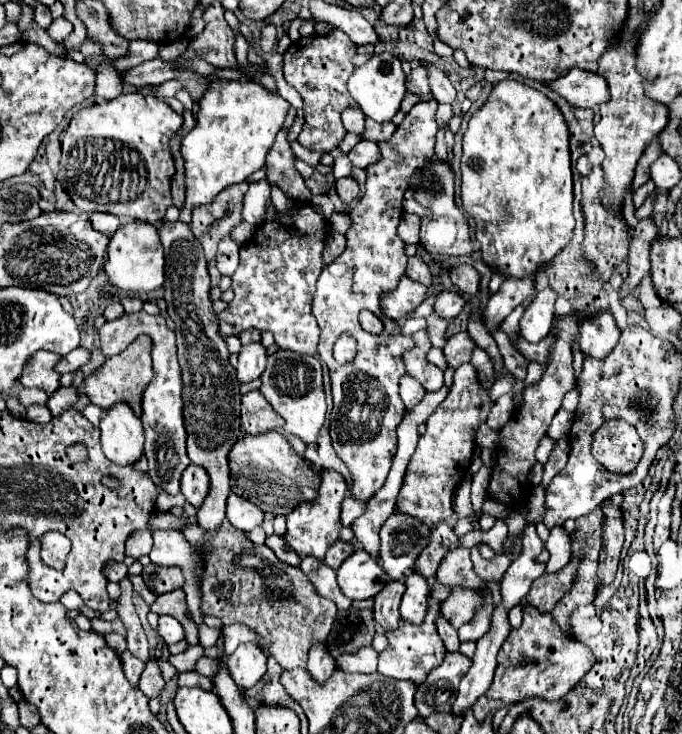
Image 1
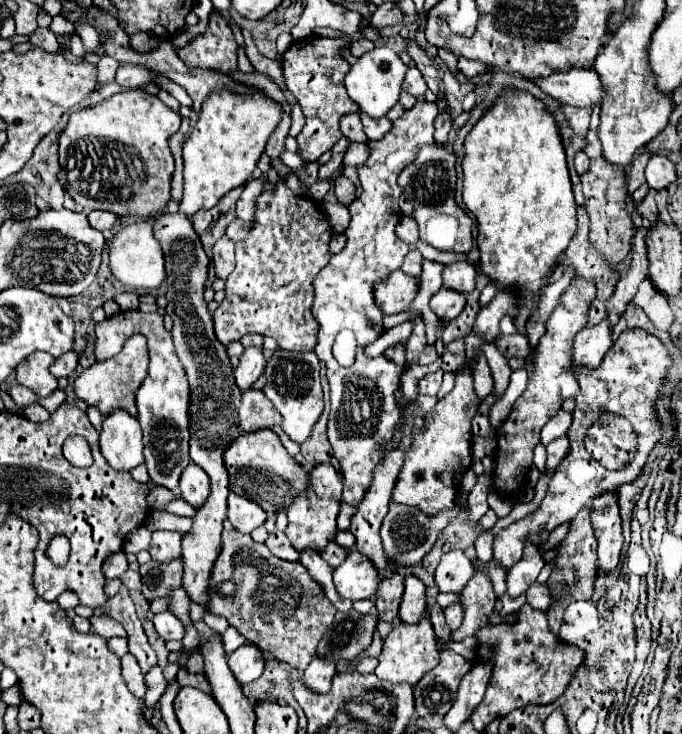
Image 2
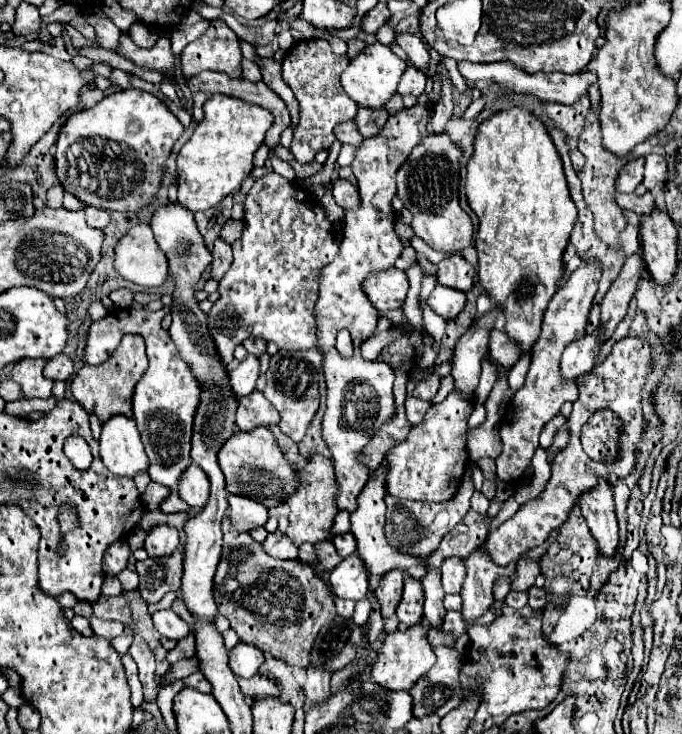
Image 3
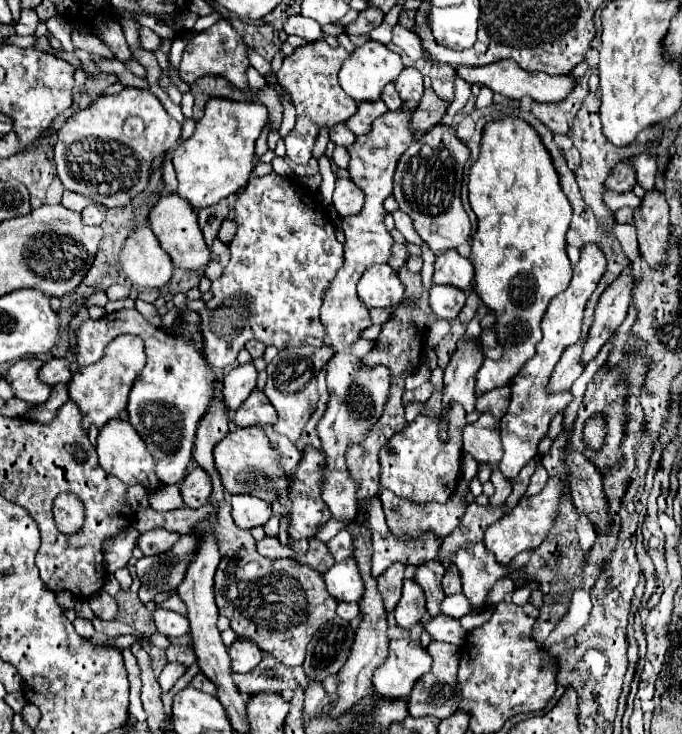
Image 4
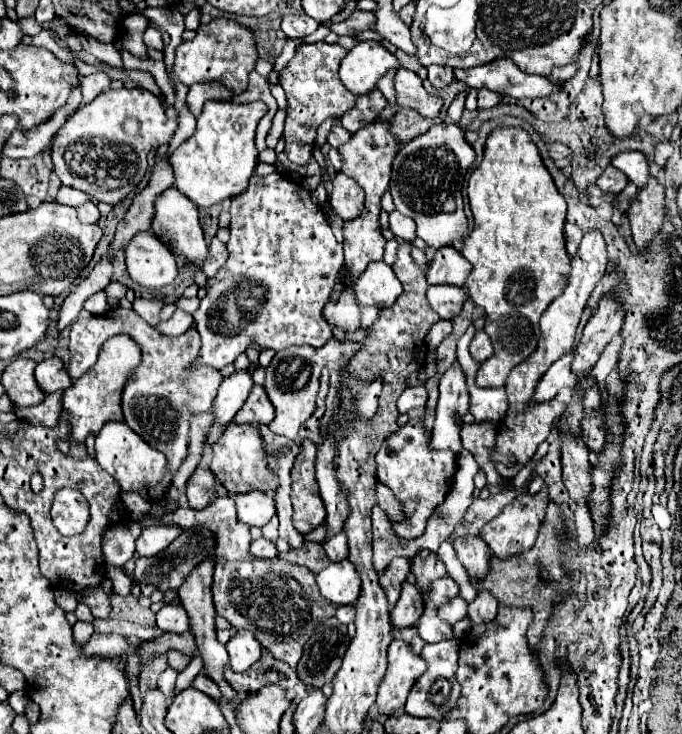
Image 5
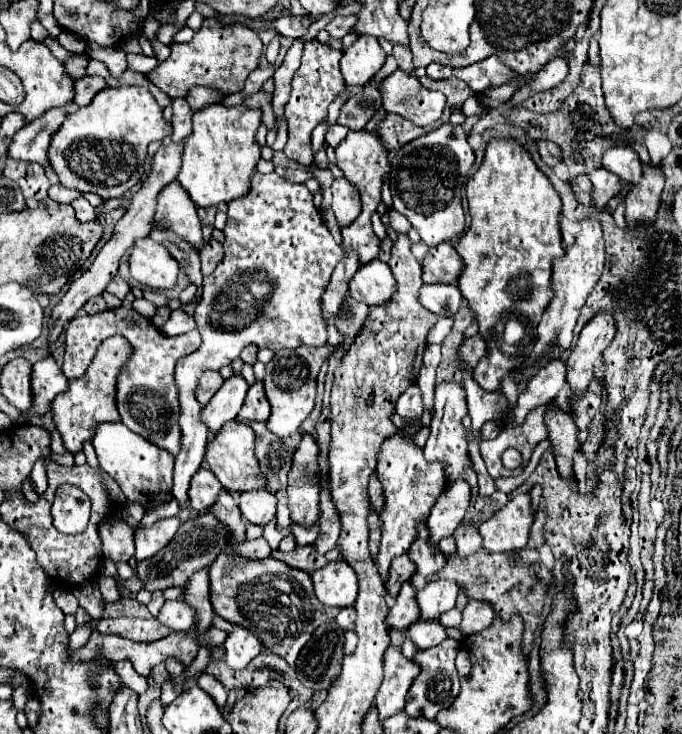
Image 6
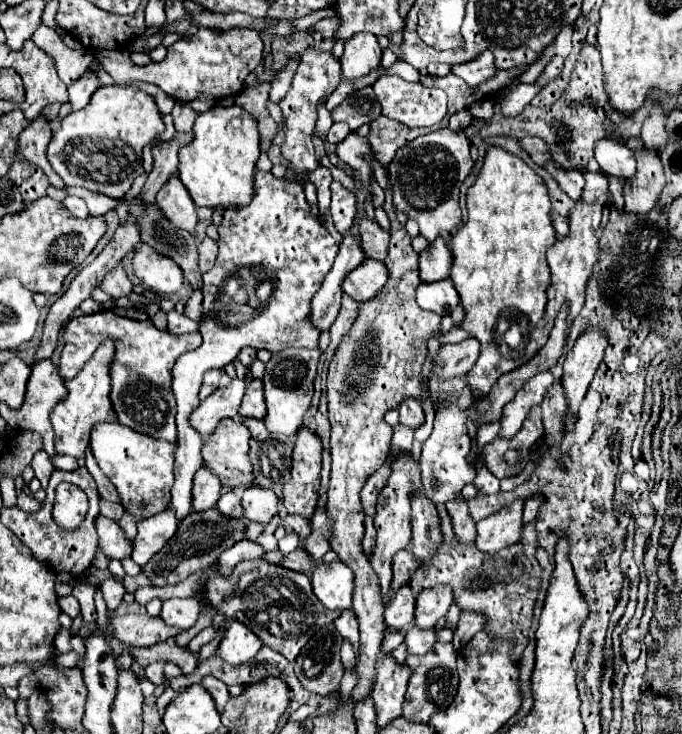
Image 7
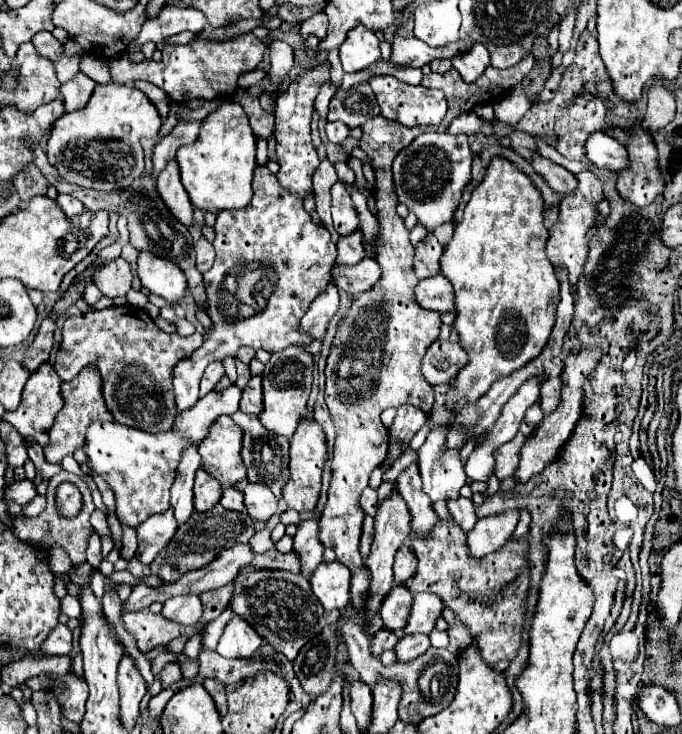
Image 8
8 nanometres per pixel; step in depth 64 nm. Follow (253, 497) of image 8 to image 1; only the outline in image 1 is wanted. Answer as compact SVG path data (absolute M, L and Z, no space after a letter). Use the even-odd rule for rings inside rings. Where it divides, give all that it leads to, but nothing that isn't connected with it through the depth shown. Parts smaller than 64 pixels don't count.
M230 494L226 518L232 522L234 528L238 528L242 532L250 532L250 530L254 530L256 526L262 524L264 512L256 504L252 504L250 500L236 496L236 494Z

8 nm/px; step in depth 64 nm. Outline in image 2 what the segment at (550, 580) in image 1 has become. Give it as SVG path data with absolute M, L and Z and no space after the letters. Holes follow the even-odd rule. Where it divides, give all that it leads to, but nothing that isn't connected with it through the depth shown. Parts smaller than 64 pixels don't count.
M534 582L534 584L528 588L526 598L528 598L528 604L530 604L534 610L542 610L542 612L548 610L550 600L552 600L548 586L546 586L546 584L538 584L538 582Z

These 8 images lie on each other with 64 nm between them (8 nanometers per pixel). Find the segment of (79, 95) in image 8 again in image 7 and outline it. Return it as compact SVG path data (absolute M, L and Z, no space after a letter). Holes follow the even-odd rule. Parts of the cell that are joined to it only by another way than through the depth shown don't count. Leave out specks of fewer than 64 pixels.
M86 72L84 76L80 76L80 80L76 80L74 84L68 86L68 104L72 106L72 110L82 110L88 102L90 96L94 94L94 90L98 88L96 76L92 76L90 72Z

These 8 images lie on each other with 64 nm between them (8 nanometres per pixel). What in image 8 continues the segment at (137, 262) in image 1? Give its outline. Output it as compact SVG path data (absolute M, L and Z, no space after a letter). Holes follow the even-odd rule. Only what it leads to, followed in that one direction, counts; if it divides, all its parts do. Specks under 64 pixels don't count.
M142 252L138 256L136 274L142 288L156 296L162 296L170 306L176 306L182 300L186 290L186 276L170 260L158 258L150 252Z

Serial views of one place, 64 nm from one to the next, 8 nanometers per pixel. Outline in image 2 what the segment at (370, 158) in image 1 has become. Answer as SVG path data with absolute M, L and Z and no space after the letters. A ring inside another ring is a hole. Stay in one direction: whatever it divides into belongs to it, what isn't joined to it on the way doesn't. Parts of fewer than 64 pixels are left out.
M350 144L346 154L344 154L342 164L344 166L360 166L360 164L364 164L366 158L368 158L368 146L366 144Z

